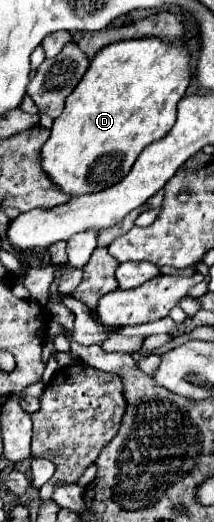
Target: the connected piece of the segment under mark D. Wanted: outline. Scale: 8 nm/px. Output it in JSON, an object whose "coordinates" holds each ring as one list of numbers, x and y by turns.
{"coordinates":[[130,39,112,43,96,53,76,89,66,97,64,111,54,119,50,139,40,149,40,167,66,195,86,195,116,185,128,175,136,157,152,141,164,137,176,121,176,105,190,85,190,57,180,45,168,45,160,39]]}

